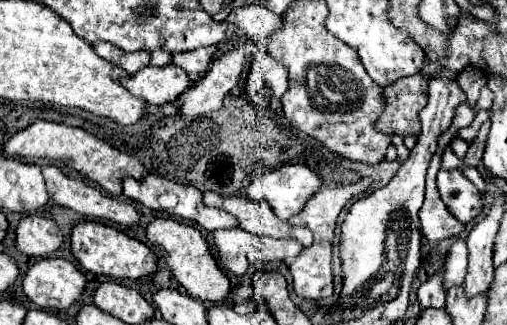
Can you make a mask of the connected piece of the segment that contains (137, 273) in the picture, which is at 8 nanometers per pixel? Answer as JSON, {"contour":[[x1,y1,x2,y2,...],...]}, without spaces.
{"contour":[[81,221,71,229,71,251,87,271,97,275,109,275,115,279,139,279,157,271,155,255,145,243,131,239,125,233,99,221]]}

